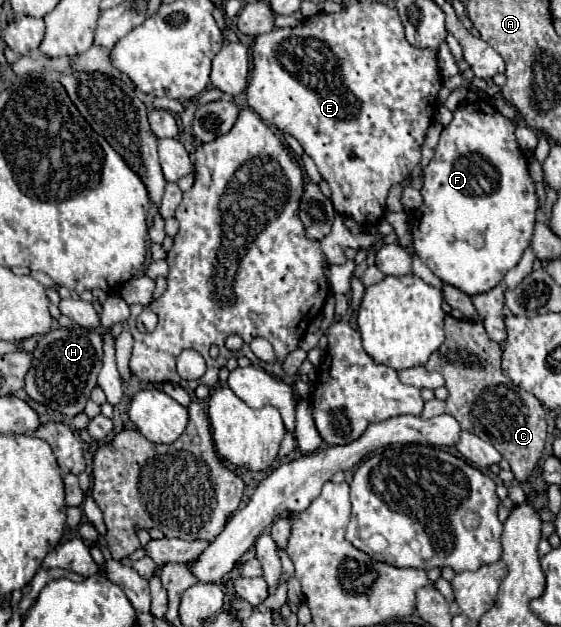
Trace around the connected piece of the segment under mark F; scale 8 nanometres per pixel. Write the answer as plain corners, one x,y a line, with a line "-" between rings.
476,102
476,104
470,104
470,106
460,106
454,110
454,120
442,130
440,134
440,142
436,146
436,152
434,152
434,158
430,160
430,164
424,168
424,186
422,186
422,196
424,196
424,202
422,206
414,212
414,224
412,224
412,236
414,236
414,248
416,248
416,254
420,256
420,260
446,284
474,296
474,294
482,294
486,290
492,290
496,284
502,282
504,274
514,268
520,258
522,258
522,252
530,246
530,238
532,238
532,230
534,230
534,218
536,218
536,210
538,210
538,196
536,196
536,190
534,190
534,180
530,178
528,174
528,166
526,166
526,158
516,142
516,136
514,136
514,124
504,118
500,112
494,110
492,104
488,102

